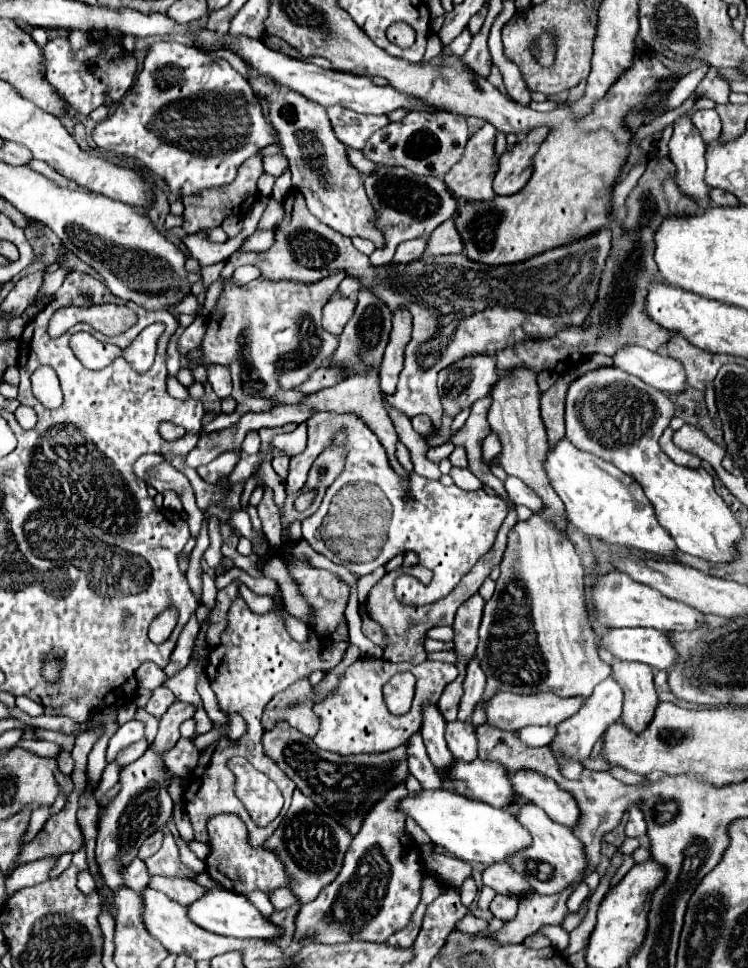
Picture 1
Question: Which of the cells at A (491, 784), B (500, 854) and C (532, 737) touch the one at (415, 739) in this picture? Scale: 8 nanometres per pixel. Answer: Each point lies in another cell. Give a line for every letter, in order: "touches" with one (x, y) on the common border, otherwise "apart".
A: touches (440, 778)
B: touches (432, 788)
C: apart

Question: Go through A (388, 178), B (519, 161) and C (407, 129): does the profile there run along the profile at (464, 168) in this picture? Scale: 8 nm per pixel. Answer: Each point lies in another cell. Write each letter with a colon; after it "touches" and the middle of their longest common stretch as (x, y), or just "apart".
A: touches (448, 188)
B: touches (493, 179)
C: touches (460, 156)

